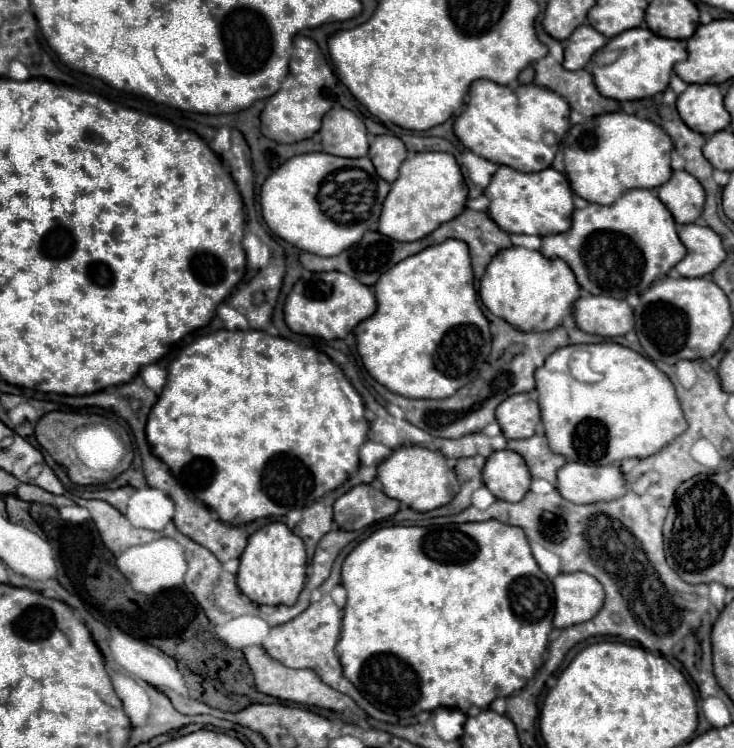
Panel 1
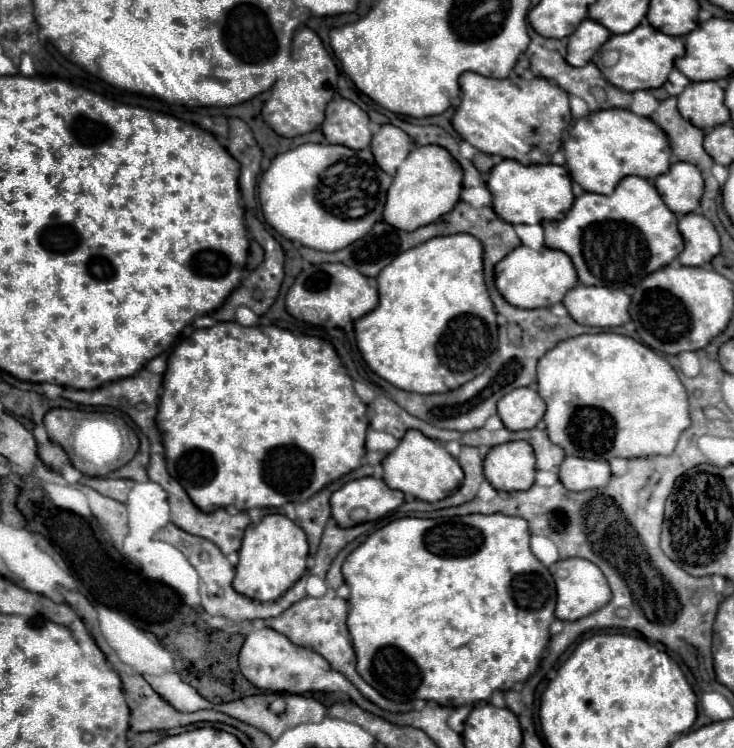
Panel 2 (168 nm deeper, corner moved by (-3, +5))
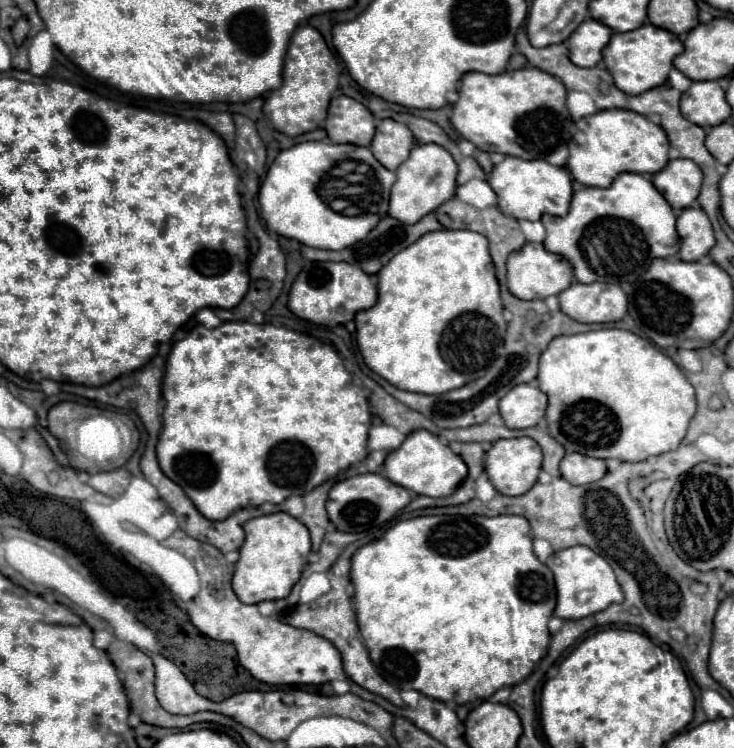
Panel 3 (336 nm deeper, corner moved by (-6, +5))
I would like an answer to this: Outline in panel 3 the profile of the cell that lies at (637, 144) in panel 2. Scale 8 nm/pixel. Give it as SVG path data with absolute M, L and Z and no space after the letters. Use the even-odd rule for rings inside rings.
M599 110L593 116L575 122L575 134L569 142L569 158L565 168L583 186L607 188L621 172L655 174L667 164L669 140L661 126L631 110Z

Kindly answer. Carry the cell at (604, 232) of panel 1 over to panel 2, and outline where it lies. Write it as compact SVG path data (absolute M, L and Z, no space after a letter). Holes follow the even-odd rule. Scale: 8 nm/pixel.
M638 176L622 178L616 190L608 196L584 192L580 198L576 198L572 210L566 214L564 220L542 222L542 228L546 246L566 252L576 266L578 280L586 286L624 288L628 284L638 284L646 274L652 274L654 270L670 264L682 252L682 234L678 234L678 218L662 202L658 190L654 190L654 184Z

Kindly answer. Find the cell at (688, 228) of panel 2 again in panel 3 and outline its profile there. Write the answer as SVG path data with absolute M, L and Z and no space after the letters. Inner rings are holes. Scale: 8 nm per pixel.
M689 206L681 212L677 218L677 234L681 238L679 258L685 262L703 258L715 246L711 222L707 214L697 206Z

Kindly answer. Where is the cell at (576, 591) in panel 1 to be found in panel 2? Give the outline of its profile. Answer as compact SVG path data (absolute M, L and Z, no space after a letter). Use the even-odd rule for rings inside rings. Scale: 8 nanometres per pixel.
M584 558L558 560L556 564L550 566L550 572L556 582L556 592L558 592L558 604L556 604L558 620L584 618L584 616L596 612L598 608L602 608L610 600L610 588L608 588L608 582L606 582L602 570Z

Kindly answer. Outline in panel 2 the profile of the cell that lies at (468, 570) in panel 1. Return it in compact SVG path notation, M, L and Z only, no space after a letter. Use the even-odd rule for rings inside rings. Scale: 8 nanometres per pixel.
M468 514L468 516L456 516L456 518L398 518L398 520L392 520L388 522L386 526L378 528L374 534L370 534L348 558L346 562L342 564L342 574L344 574L344 580L348 584L350 589L350 595L348 598L348 630L350 630L350 636L352 636L352 644L354 644L354 652L356 652L356 670L358 674L370 684L374 686L374 690L378 690L384 698L390 698L394 702L412 702L412 700L434 700L438 702L440 706L472 706L476 702L488 702L492 692L494 690L510 690L516 682L526 682L538 668L540 660L542 660L542 654L544 654L544 648L550 640L550 624L554 620L554 606L556 606L556 588L554 588L554 580L552 580L552 574L550 570L532 554L530 550L530 532L528 532L528 522L524 518L518 518L518 516L506 516L506 514L490 514L490 516L484 516L484 514Z

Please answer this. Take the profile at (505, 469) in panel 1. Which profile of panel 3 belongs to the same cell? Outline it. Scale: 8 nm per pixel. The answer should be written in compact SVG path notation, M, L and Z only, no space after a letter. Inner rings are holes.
M521 436L511 440L497 440L485 454L485 472L497 492L505 496L519 496L525 494L535 482L541 470L541 446L533 438Z

